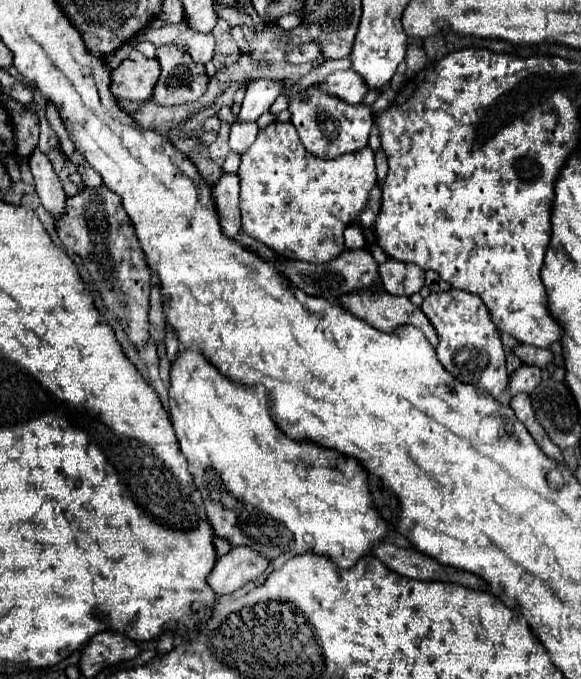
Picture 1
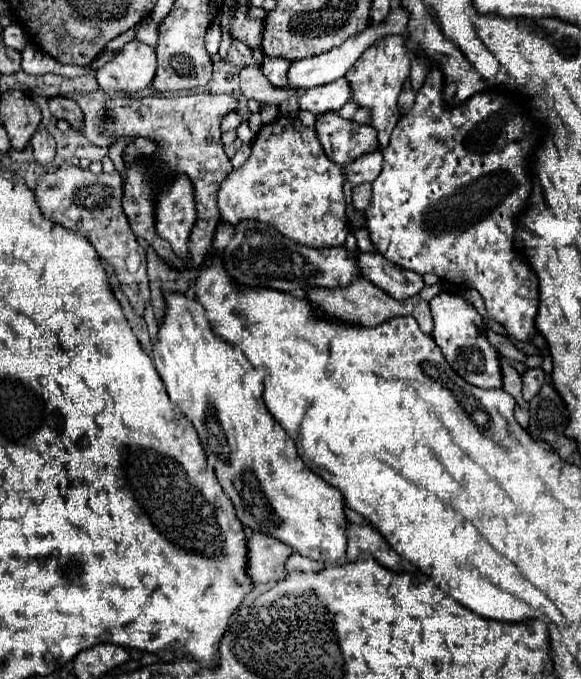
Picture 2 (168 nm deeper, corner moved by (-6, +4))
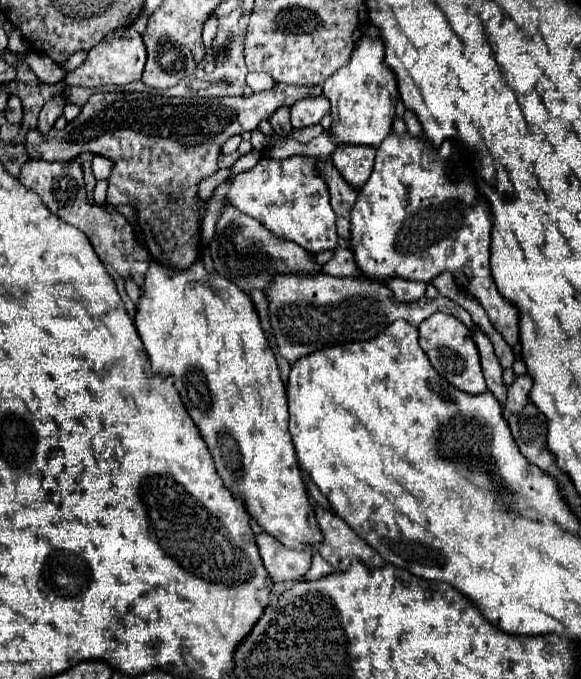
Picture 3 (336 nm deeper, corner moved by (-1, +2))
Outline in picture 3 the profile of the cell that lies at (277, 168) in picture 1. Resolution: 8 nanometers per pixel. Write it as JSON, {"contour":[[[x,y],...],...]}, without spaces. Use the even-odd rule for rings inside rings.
{"contour":[[[290,156],[284,160],[262,158],[252,170],[222,182],[214,190],[212,198],[206,200],[206,216],[202,222],[204,244],[208,244],[214,236],[214,216],[218,216],[218,208],[222,208],[222,200],[230,200],[234,208],[256,218],[278,238],[292,240],[312,254],[334,250],[338,246],[336,214],[330,206],[328,184],[318,174],[318,160],[312,156]]]}

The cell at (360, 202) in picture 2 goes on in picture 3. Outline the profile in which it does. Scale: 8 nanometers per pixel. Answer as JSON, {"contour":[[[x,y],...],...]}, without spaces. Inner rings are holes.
{"contour":[[[332,160],[328,162],[318,162],[318,168],[322,170],[320,174],[324,176],[324,180],[328,182],[328,188],[330,188],[330,196],[332,196],[332,208],[338,216],[348,216],[350,214],[350,206],[354,204],[356,196],[358,196],[358,190],[354,186],[350,186],[342,176],[340,172],[334,168]],[[344,202],[348,202],[350,206],[344,206]]]}

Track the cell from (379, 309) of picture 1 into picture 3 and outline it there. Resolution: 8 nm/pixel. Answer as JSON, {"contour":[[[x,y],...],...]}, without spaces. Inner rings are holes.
{"contour":[[[318,274],[310,278],[296,278],[296,276],[278,276],[274,284],[268,288],[270,300],[270,322],[276,334],[276,342],[280,354],[294,364],[294,360],[338,344],[348,342],[362,342],[370,340],[380,334],[392,322],[404,318],[412,326],[418,326],[434,312],[446,312],[462,320],[470,330],[474,330],[474,320],[470,314],[452,302],[446,296],[438,295],[436,298],[420,298],[414,302],[400,304],[392,298],[392,292],[374,280],[358,278],[336,278],[328,274]]]}

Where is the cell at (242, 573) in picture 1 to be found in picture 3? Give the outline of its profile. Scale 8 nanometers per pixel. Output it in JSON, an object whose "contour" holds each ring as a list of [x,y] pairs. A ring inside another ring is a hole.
{"contour":[[[266,532],[256,536],[256,544],[258,544],[260,558],[262,558],[264,566],[268,568],[272,582],[298,580],[310,568],[312,550],[304,550],[304,552],[288,550]]]}

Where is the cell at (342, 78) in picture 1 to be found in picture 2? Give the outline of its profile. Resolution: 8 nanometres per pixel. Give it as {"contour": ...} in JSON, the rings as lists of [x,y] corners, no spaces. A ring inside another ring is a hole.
{"contour":[[[343,78],[309,88],[305,96],[301,98],[301,110],[309,110],[315,116],[321,116],[325,112],[337,112],[347,102],[347,82]]]}

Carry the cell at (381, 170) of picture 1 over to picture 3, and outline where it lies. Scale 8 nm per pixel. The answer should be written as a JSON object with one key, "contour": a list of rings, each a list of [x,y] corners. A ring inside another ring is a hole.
{"contour":[[[358,46],[352,52],[350,62],[334,72],[330,80],[324,82],[324,96],[330,100],[332,110],[332,132],[336,144],[366,144],[378,148],[382,140],[392,130],[396,100],[398,100],[398,86],[396,76],[390,66],[384,62],[384,46]]]}

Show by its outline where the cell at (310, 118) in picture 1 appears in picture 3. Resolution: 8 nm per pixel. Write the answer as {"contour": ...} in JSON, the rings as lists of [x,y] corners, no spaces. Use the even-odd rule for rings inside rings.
{"contour":[[[340,144],[332,154],[332,162],[338,172],[356,188],[370,178],[374,166],[376,150],[372,146],[358,146],[358,144]]]}

